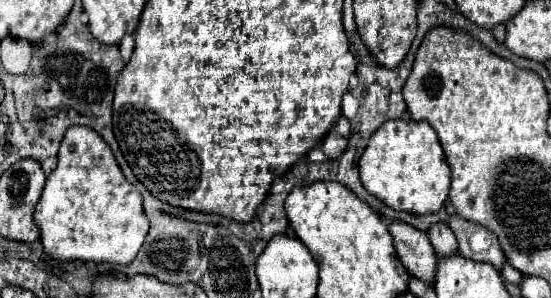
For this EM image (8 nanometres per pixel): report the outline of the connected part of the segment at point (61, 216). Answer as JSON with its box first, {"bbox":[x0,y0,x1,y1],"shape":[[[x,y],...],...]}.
{"bbox":[36,126,150,264],"shape":[[[70,126],[66,130],[58,150],[58,166],[48,174],[42,198],[36,206],[36,222],[40,226],[44,250],[50,256],[62,262],[88,260],[96,264],[130,264],[136,258],[150,228],[142,208],[142,194],[126,180],[104,138],[88,126]]]}

